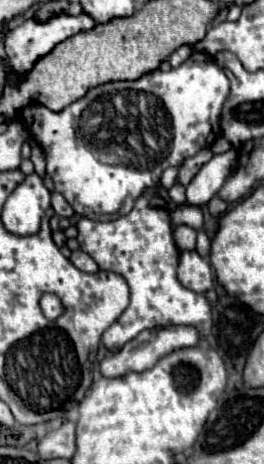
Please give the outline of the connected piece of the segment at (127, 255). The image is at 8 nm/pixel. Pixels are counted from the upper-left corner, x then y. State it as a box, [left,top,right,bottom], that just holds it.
[78,197,212,349]

